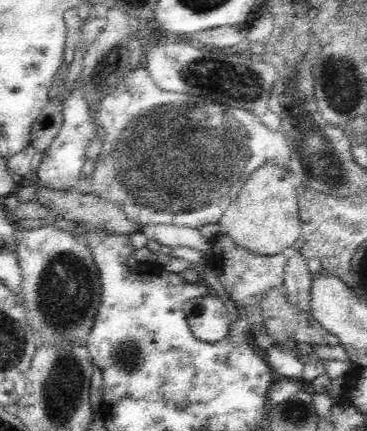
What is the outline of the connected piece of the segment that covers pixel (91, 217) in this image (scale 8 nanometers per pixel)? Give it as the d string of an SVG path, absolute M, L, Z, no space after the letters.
M37 186L35 193L36 200L47 209L48 215L46 217L50 220L58 217L60 219L71 220L72 222L83 222L99 229L106 229L109 233L124 233L129 236L142 228L138 223L133 223L133 220L125 215L120 206L109 203L93 195L92 192L68 192Z

